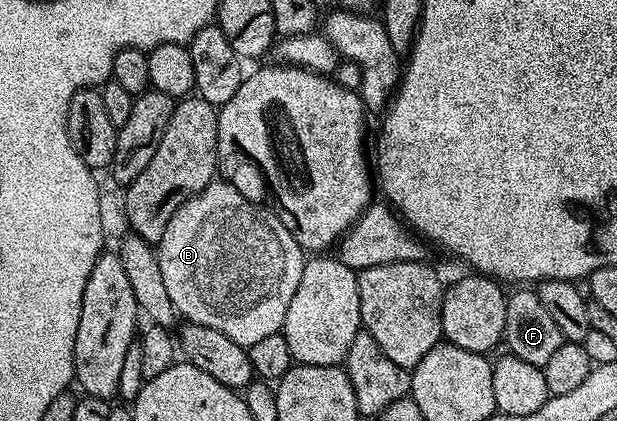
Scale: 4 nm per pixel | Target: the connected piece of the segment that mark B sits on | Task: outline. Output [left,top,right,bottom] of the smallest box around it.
[155,179,306,347]

